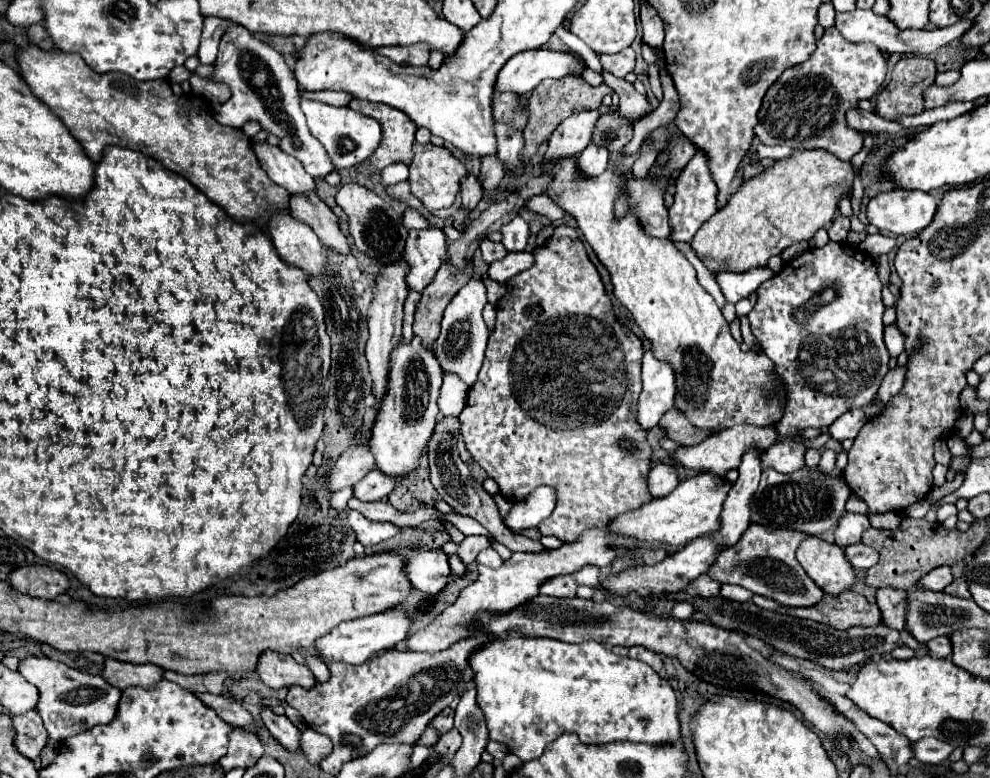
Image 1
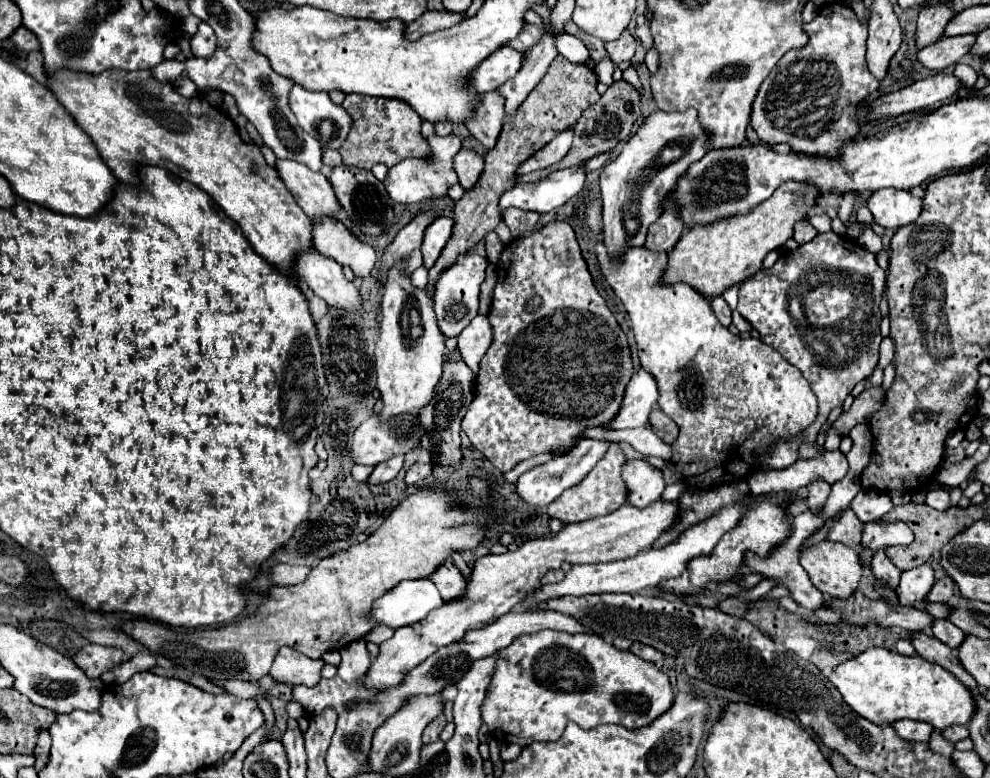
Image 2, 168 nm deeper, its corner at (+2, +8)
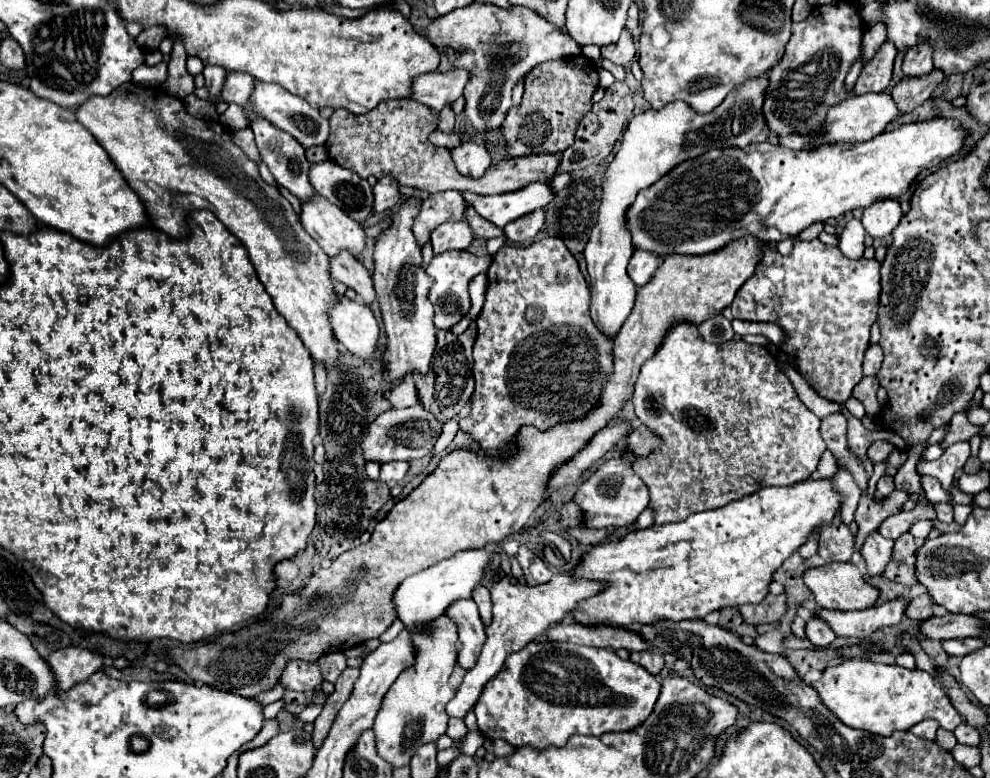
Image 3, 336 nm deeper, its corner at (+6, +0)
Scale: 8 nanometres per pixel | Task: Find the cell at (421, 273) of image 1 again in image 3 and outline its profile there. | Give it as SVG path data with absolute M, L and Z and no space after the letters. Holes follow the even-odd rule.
M464 220L444 222L432 232L434 254L446 252L446 250L466 250L474 240L476 240L476 236Z

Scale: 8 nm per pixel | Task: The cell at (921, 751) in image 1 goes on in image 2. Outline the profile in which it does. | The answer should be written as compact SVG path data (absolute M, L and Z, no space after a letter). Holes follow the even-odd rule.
M952 726L952 728L946 728L946 730L942 730L942 736L944 736L944 740L948 740L948 742L956 744L958 740L964 740L964 738L966 738L966 728Z

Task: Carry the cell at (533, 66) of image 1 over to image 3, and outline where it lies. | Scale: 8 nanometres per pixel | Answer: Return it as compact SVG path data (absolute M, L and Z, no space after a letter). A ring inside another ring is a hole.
M456 70L456 72L428 72L420 74L412 80L412 92L410 98L414 98L420 104L426 104L428 108L440 112L444 104L454 102L468 82L468 72Z

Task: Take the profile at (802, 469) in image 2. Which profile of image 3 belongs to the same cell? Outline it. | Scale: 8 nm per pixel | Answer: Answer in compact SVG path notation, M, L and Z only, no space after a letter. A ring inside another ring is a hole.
M826 450L826 452L822 454L822 460L820 460L820 464L818 464L818 470L814 472L812 478L832 478L836 470L838 470L838 468L836 468L836 460L834 460L834 456Z

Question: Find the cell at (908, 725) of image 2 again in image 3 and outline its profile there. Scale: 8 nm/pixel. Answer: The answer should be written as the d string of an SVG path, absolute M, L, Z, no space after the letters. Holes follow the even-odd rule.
M922 720L920 724L916 724L910 732L920 736L920 738L926 738L926 740L934 740L936 738L936 730L940 728L940 724L936 720Z

